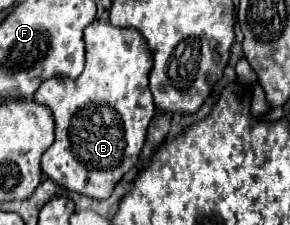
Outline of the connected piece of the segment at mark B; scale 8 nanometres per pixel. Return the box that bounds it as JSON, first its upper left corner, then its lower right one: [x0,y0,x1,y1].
[34,20,154,200]

